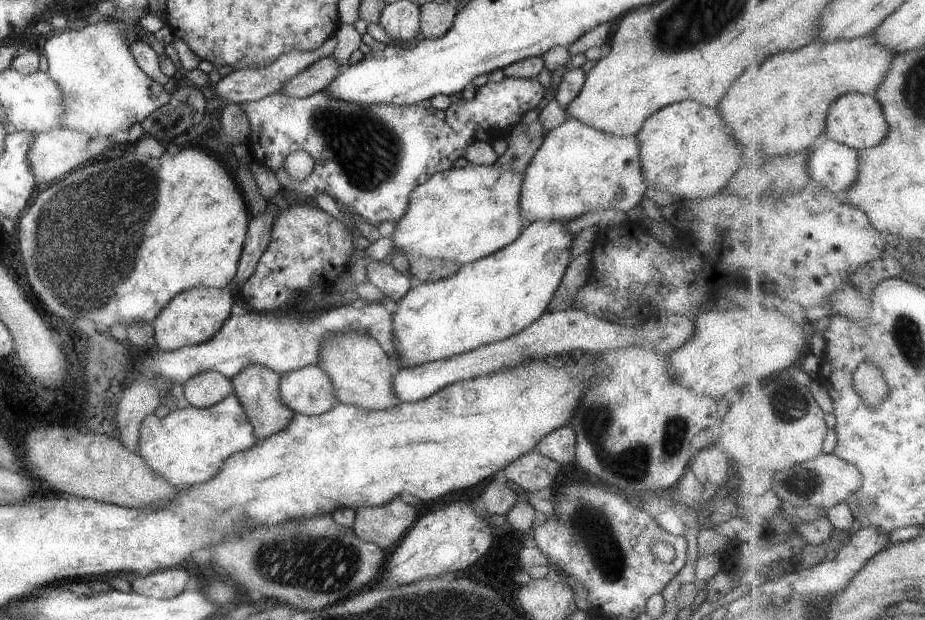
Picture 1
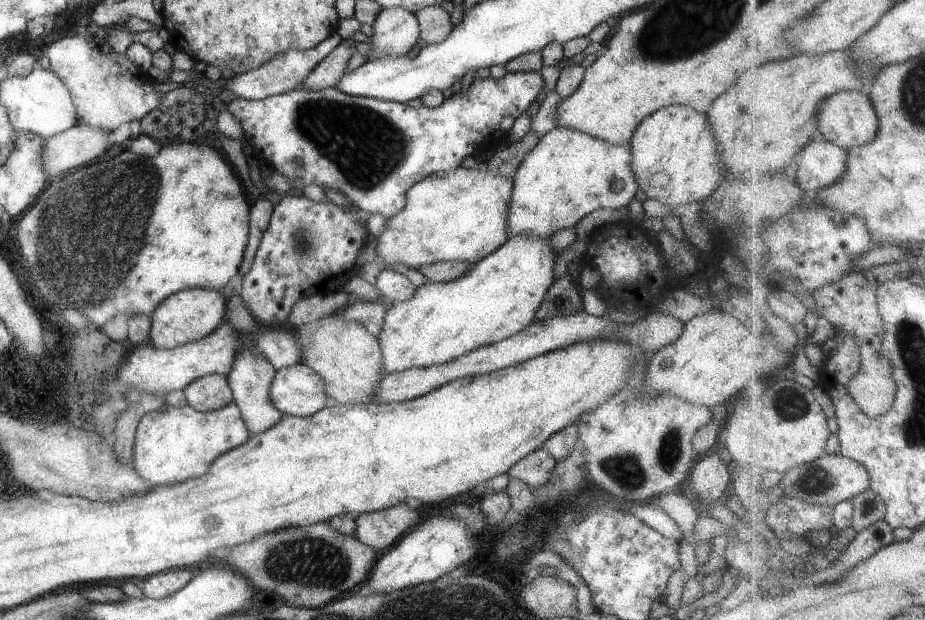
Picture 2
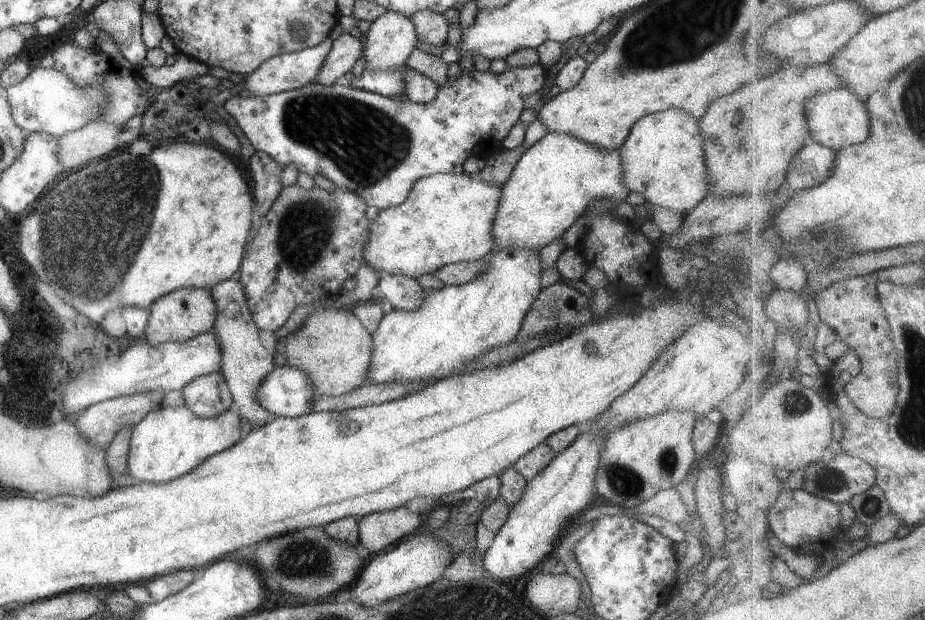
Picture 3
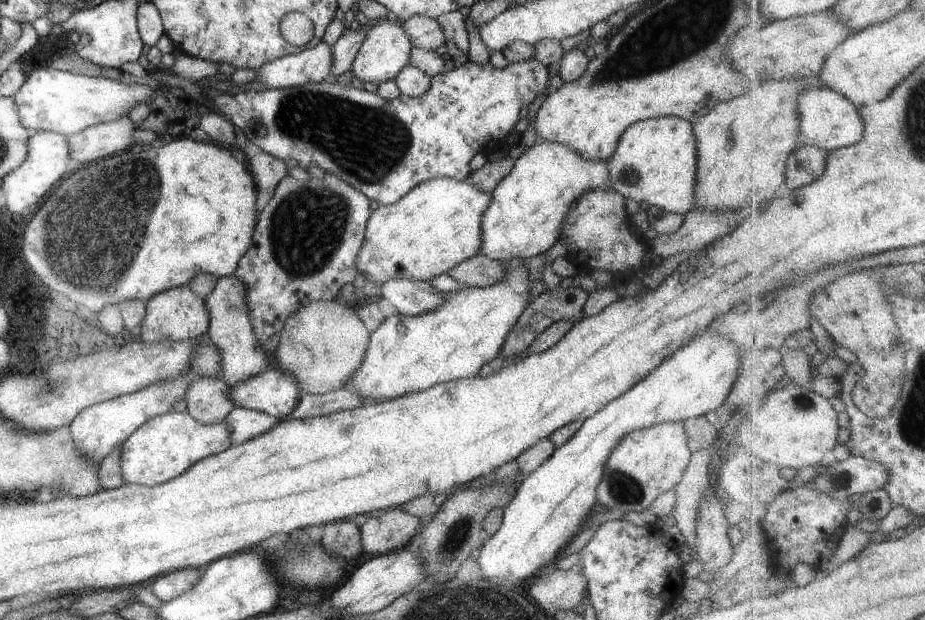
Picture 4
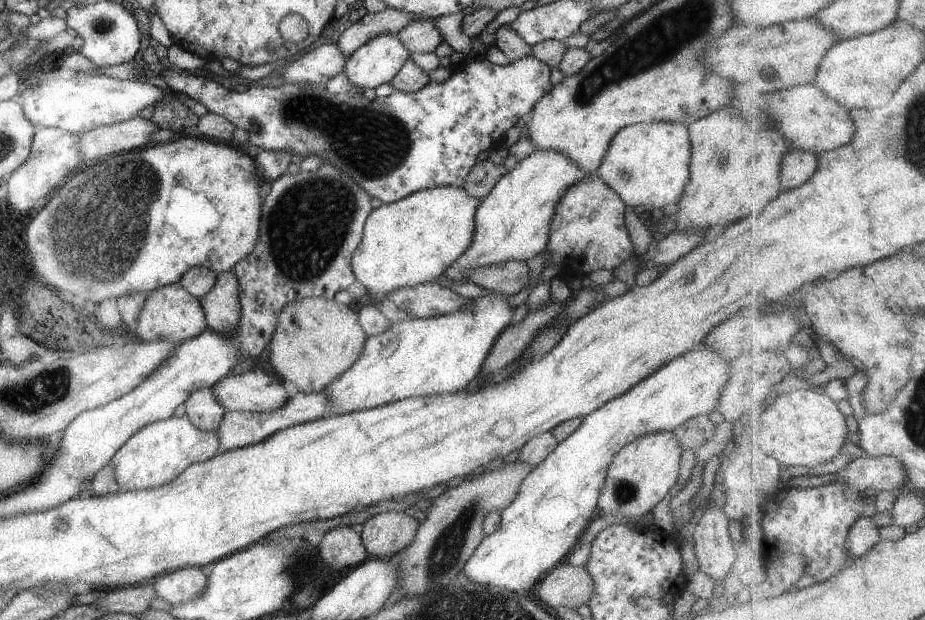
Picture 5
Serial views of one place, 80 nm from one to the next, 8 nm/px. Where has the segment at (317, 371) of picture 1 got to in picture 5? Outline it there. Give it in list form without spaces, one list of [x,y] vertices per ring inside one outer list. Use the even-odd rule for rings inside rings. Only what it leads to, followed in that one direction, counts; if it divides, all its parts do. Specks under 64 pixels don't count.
[[[259,370],[222,376],[210,386],[210,391],[226,411],[267,412],[289,399],[281,378]]]

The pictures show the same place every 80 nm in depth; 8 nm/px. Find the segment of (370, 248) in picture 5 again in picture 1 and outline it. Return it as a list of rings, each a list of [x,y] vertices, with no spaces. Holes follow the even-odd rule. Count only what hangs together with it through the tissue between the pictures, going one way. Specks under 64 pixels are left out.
[[[474,165],[462,168],[451,167],[436,172],[415,185],[408,194],[407,208],[395,221],[390,234],[391,250],[389,253],[401,255],[408,262],[415,259],[439,259],[464,265],[487,256],[506,244],[509,244],[523,230],[525,224],[519,212],[519,189],[522,173],[515,173],[497,165]]]

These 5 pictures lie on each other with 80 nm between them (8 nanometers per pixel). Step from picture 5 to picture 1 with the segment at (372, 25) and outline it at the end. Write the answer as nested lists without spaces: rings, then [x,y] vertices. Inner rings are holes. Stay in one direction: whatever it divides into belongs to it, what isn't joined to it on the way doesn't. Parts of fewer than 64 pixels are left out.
[[[333,55],[324,56],[284,82],[277,93],[290,97],[309,96],[314,92],[326,89],[340,71],[341,68]]]

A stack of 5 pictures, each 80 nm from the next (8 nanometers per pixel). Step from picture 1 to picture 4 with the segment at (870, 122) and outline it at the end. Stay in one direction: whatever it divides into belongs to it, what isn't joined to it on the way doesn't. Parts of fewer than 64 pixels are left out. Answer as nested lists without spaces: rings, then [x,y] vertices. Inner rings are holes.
[[[825,86],[809,87],[798,98],[798,116],[801,128],[800,146],[811,145],[827,152],[850,147],[863,140],[866,124],[859,108],[840,92]]]

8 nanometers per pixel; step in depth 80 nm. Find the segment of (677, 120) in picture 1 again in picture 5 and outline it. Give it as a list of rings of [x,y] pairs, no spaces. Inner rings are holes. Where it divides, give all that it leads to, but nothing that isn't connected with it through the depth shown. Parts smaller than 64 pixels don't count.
[[[667,121],[637,123],[618,130],[609,141],[601,164],[594,173],[624,202],[625,206],[637,208],[643,206],[648,210],[663,213],[675,207],[682,196],[684,184],[687,184],[688,164],[690,163],[691,145],[686,126]]]

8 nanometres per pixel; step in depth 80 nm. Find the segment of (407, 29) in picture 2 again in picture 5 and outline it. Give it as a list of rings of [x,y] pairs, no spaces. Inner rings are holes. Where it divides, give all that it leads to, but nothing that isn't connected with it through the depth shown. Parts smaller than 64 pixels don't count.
[[[381,33],[356,48],[346,58],[342,72],[352,86],[373,90],[389,82],[409,56],[396,34]]]

